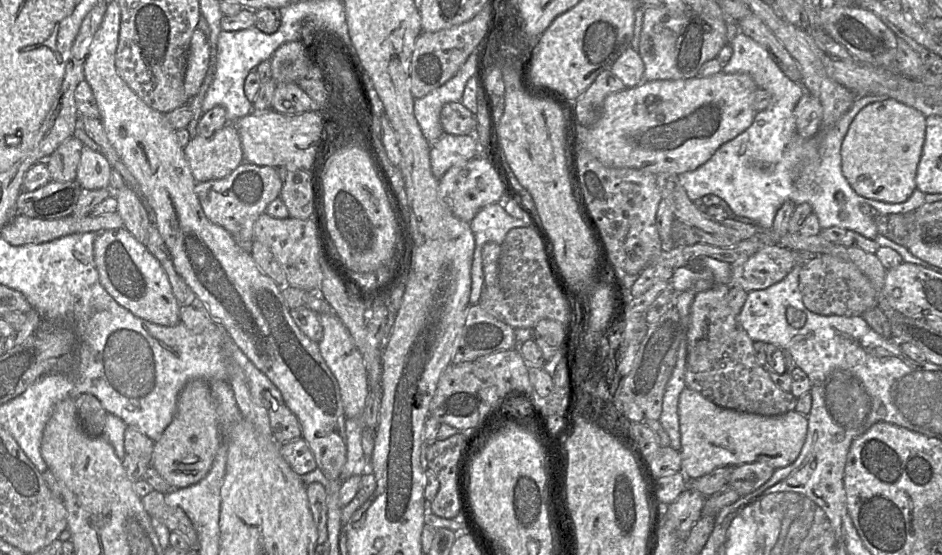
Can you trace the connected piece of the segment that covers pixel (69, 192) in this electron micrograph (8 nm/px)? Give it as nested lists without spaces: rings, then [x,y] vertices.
[[[50,180],[33,191],[21,191],[16,199],[16,214],[42,220],[63,218],[72,213],[82,188],[76,181]]]

